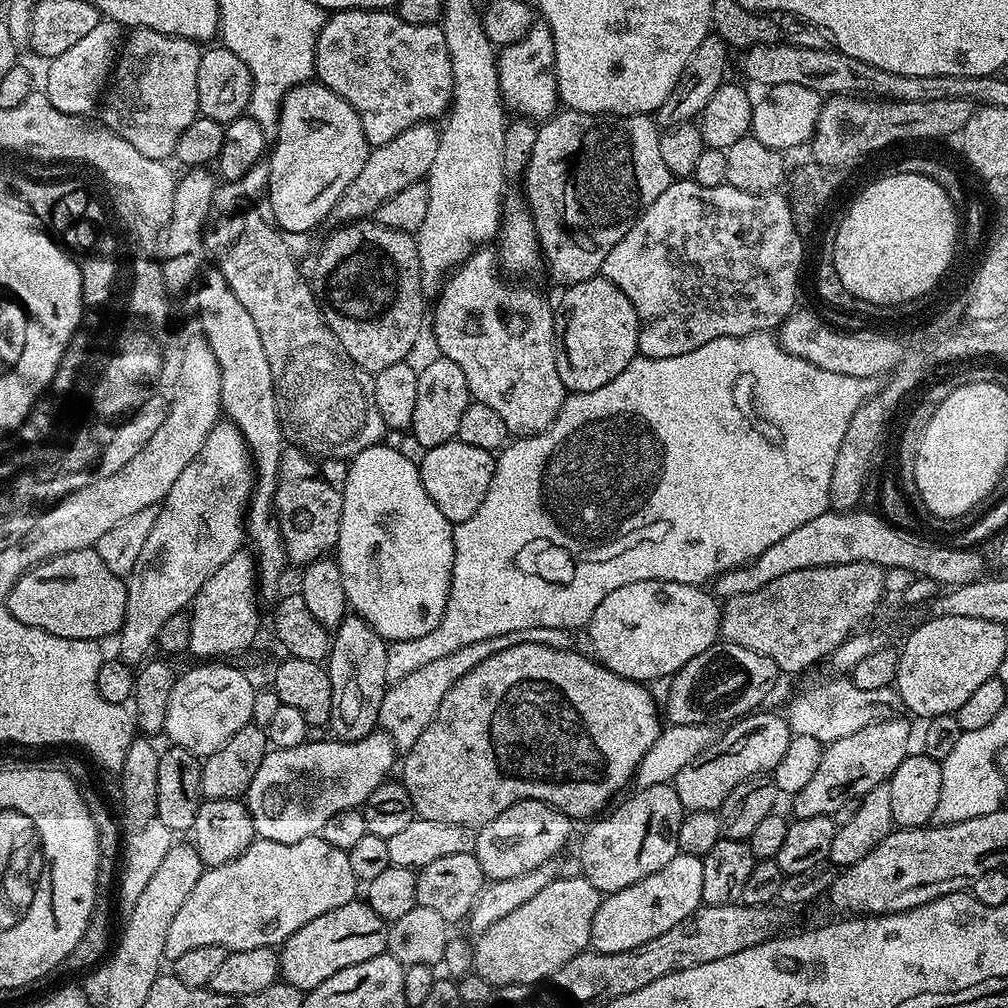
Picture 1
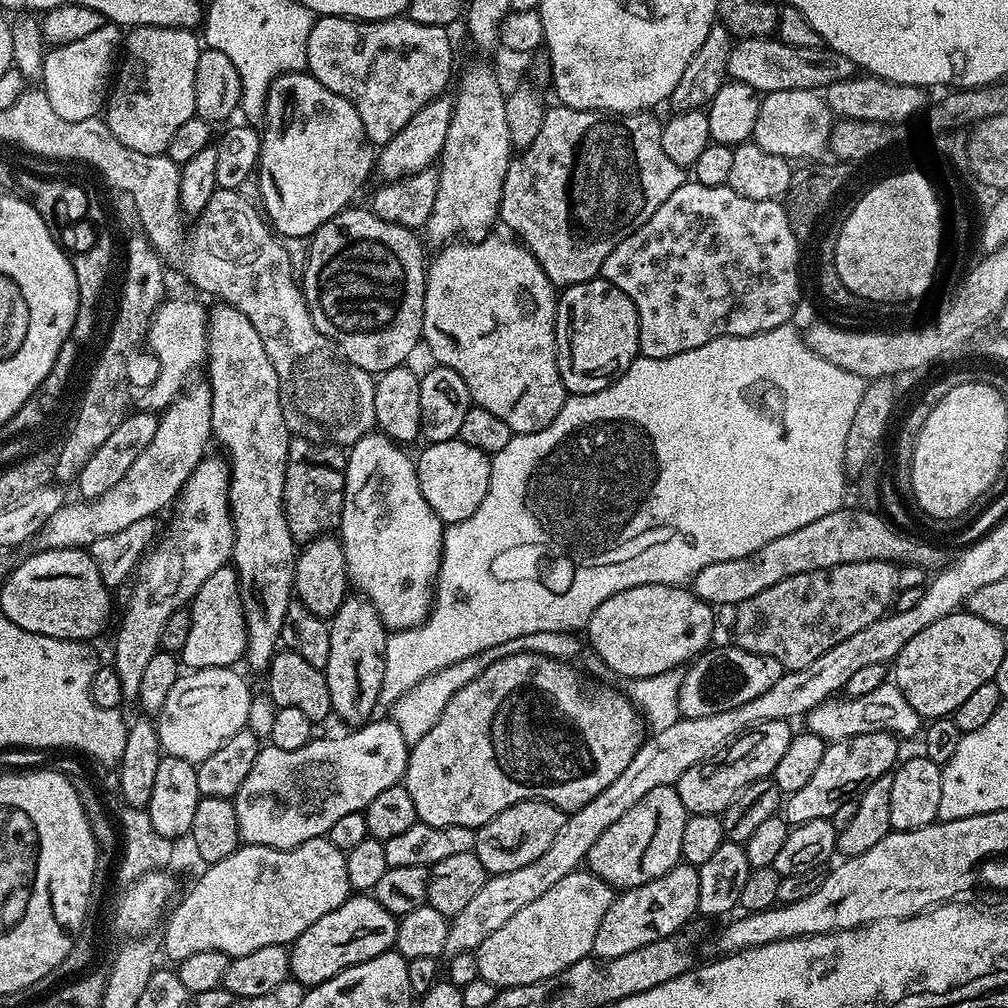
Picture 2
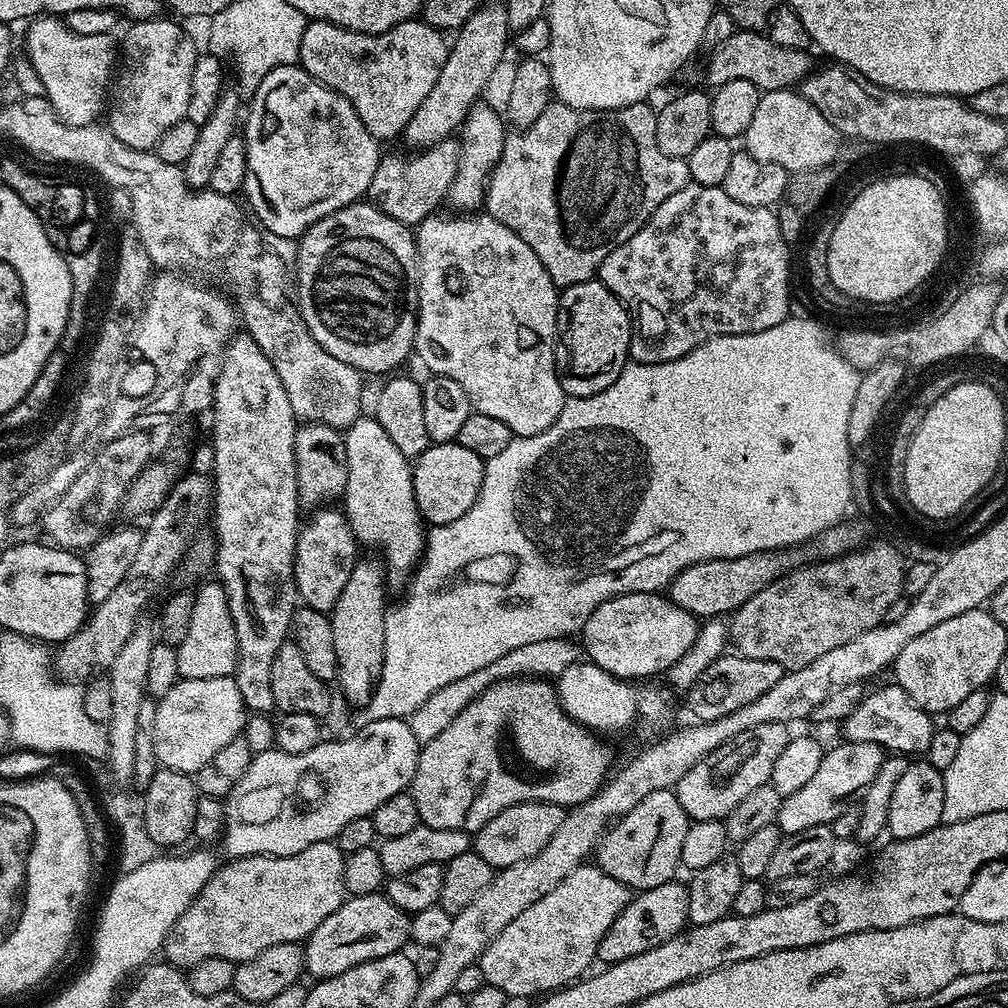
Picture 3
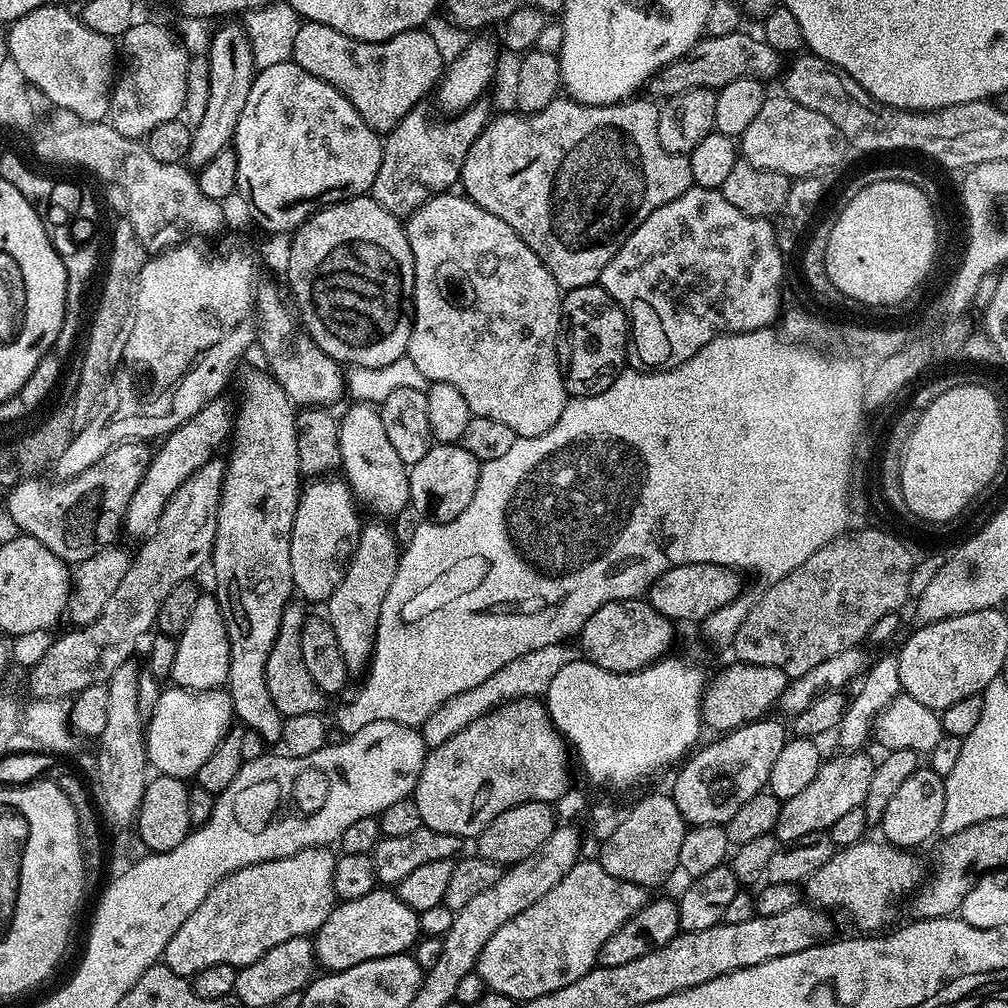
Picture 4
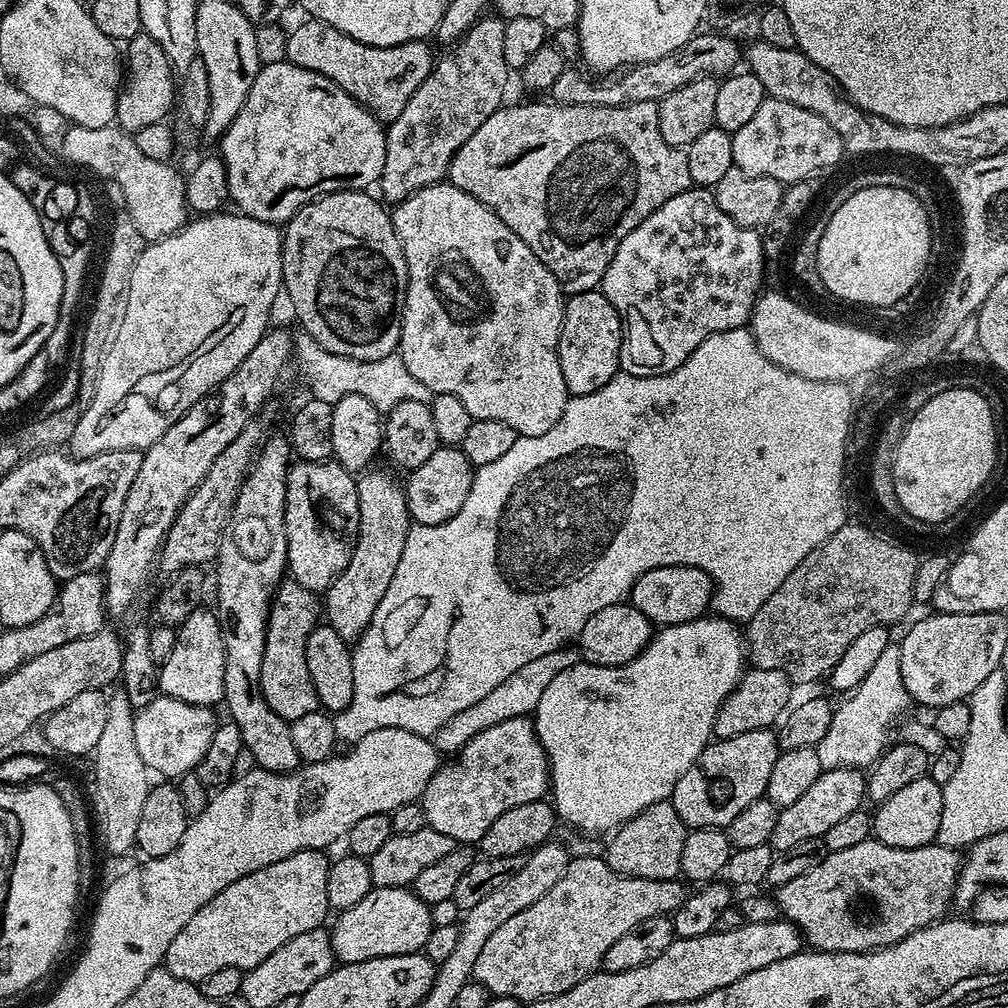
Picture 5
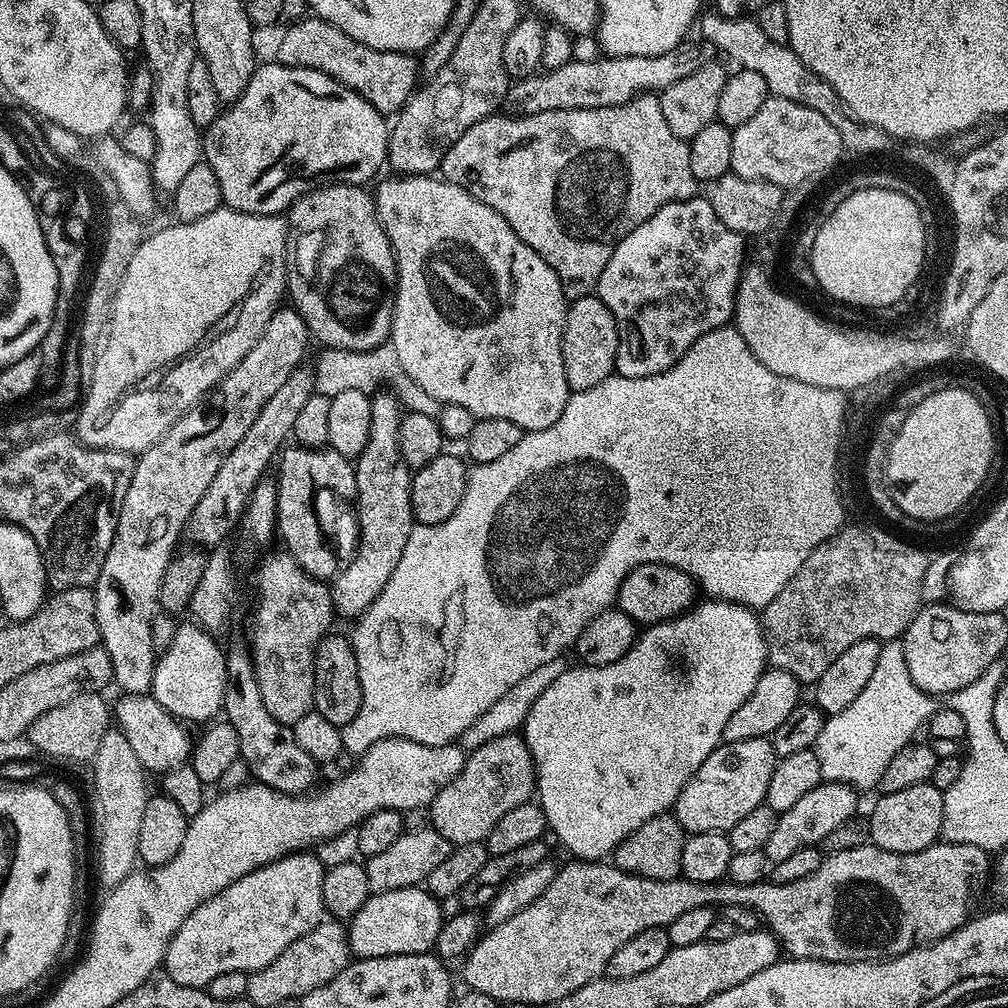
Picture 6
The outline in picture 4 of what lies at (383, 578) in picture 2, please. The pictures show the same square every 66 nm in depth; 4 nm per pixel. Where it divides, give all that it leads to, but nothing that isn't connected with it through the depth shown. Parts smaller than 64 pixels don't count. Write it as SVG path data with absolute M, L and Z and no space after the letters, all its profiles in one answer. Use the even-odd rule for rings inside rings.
M353 403L353 408L345 416L339 417L340 421L340 468L343 479L347 480L352 488L352 495L361 505L364 504L372 512L377 512L377 517L396 516L403 508L409 507L408 503L408 468L398 458L398 450L394 450L390 438L386 438L386 429L382 426L379 411L371 403Z

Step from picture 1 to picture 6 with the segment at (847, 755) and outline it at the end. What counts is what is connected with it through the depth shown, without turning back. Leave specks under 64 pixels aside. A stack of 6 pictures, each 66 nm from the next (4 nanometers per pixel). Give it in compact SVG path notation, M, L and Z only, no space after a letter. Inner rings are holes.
M833 780L814 786L814 790L809 790L795 806L790 806L790 810L777 815L776 825L770 834L770 842L766 842L766 846L762 849L764 855L772 864L777 864L782 862L782 858L794 854L794 850L823 845L830 830L835 830L837 826L842 826L842 822L851 820L857 815L856 796L857 789Z

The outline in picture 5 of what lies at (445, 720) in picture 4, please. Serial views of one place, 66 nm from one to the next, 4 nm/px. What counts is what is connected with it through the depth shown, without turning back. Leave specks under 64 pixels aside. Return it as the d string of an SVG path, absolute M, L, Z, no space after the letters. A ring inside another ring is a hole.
M572 646L559 648L557 651L550 651L549 654L542 654L540 658L534 658L525 666L520 666L514 674L510 674L506 681L496 686L494 690L490 690L486 697L476 702L473 706L469 706L467 710L456 714L454 718L439 729L432 741L437 751L445 755L453 755L460 751L460 748L474 738L475 734L481 733L482 730L489 729L490 726L497 725L498 722L504 722L508 718L531 715L538 704L542 693L550 682L558 676L562 670L568 670L570 666L574 666L581 661L579 651Z

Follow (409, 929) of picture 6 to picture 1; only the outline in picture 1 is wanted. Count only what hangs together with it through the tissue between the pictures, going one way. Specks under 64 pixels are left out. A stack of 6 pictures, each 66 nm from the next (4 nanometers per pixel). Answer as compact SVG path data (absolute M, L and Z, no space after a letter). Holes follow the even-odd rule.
M357 898L346 902L346 906L338 906L338 910L330 910L326 914L318 914L314 922L306 922L290 938L279 945L280 953L280 974L283 983L300 989L307 994L313 988L322 986L326 978L334 978L338 970L346 970L346 966L358 966L358 962L370 962L370 958L378 958L385 955L388 950L388 926L389 921L382 919L363 899Z

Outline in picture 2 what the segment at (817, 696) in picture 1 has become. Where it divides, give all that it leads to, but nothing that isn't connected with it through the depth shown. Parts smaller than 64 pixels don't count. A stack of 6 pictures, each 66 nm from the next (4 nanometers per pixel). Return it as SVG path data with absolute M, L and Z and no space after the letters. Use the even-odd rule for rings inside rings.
M885 682L878 690L870 690L870 694L862 694L862 698L829 698L823 700L817 708L808 712L806 717L807 731L818 734L826 742L854 738L858 734L874 734L890 732L897 738L912 736L921 731L922 717L916 713L914 706L906 702L895 683Z

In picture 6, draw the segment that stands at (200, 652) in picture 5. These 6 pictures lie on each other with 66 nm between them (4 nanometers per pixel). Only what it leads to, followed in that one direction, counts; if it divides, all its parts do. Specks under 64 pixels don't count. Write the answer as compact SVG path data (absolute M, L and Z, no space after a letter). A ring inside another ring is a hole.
M195 622L187 623L177 627L174 642L170 642L166 651L159 653L150 695L178 720L193 720L203 725L219 717L224 707L226 652L223 647L220 649L217 637L208 629Z

